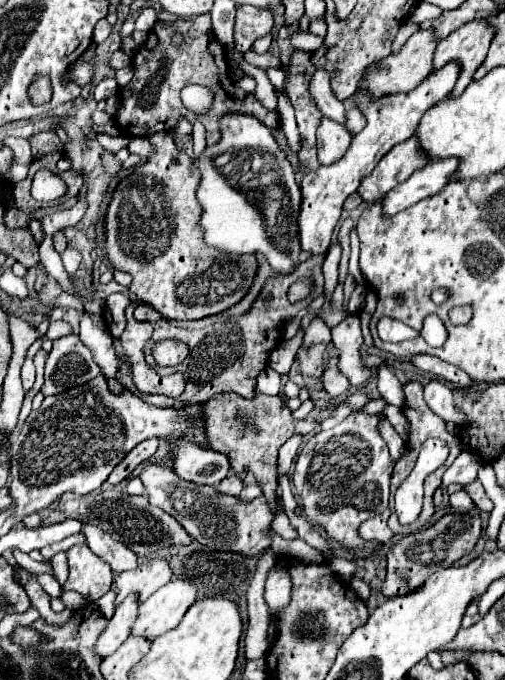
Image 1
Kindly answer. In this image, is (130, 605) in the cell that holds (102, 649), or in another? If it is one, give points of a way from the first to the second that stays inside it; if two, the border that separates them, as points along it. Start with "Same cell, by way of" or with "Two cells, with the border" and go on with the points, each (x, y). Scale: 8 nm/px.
Same cell, by way of (118, 627)

